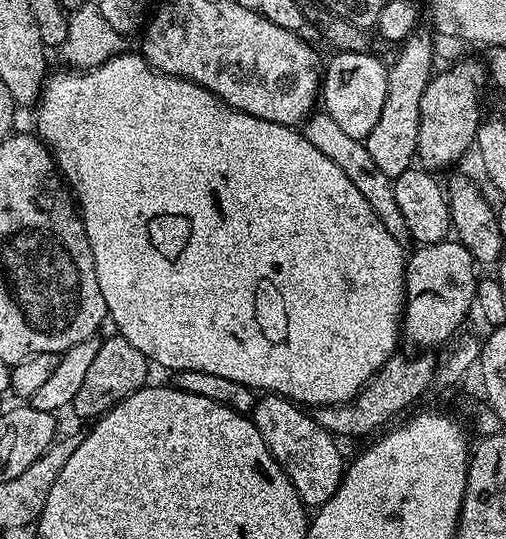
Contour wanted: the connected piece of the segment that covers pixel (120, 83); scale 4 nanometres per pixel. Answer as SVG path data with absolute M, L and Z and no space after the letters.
M130 51L118 53L105 63L86 71L80 71L74 67L63 67L60 73L52 72L44 84L42 93L39 94L35 111L35 125L39 128L37 136L51 150L51 156L54 157L60 173L63 174L63 180L69 186L82 216L85 235L89 239L89 247L93 251L97 287L101 287L101 295L105 299L110 324L115 324L119 328L116 329L118 336L129 339L129 343L133 343L133 347L137 347L137 351L141 351L141 355L145 355L152 366L160 365L163 369L171 369L170 371L209 371L209 375L221 375L225 379L234 379L237 383L245 383L250 389L262 391L264 394L275 393L277 396L286 397L288 401L296 402L303 407L322 407L324 405L346 405L354 401L355 396L366 385L368 379L379 372L384 363L396 352L395 344L400 344L401 341L407 275L404 246L399 245L397 239L393 239L393 235L389 235L389 231L385 231L381 219L377 219L377 215L373 215L365 195L361 195L361 191L357 191L357 187L353 187L353 182L346 177L345 171L341 171L341 167L337 167L337 163L333 163L333 159L321 155L321 151L317 151L317 147L313 147L313 143L309 143L309 139L305 139L298 128L281 123L269 123L269 119L257 119L245 111L237 111L226 105L217 95L205 91L205 87L201 87L197 82L189 81L185 77L174 77L168 73L162 73L160 69L154 69L149 62L144 61L138 52L130 53Z

